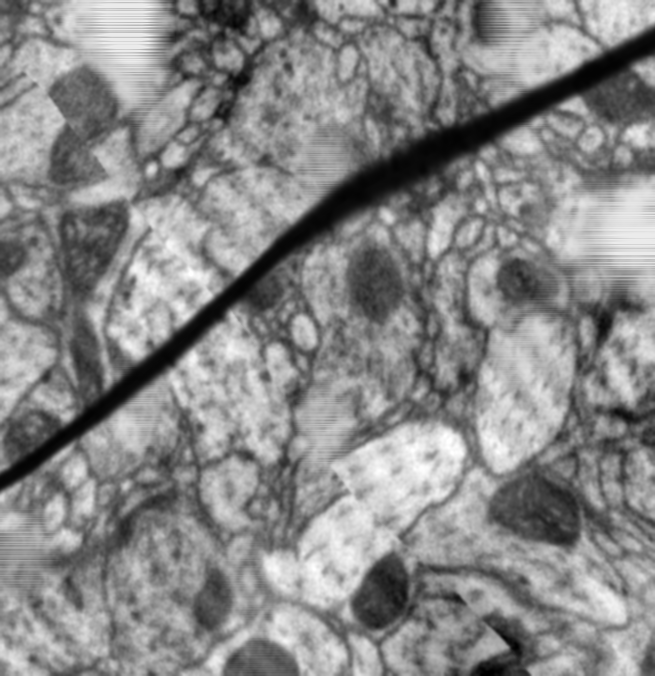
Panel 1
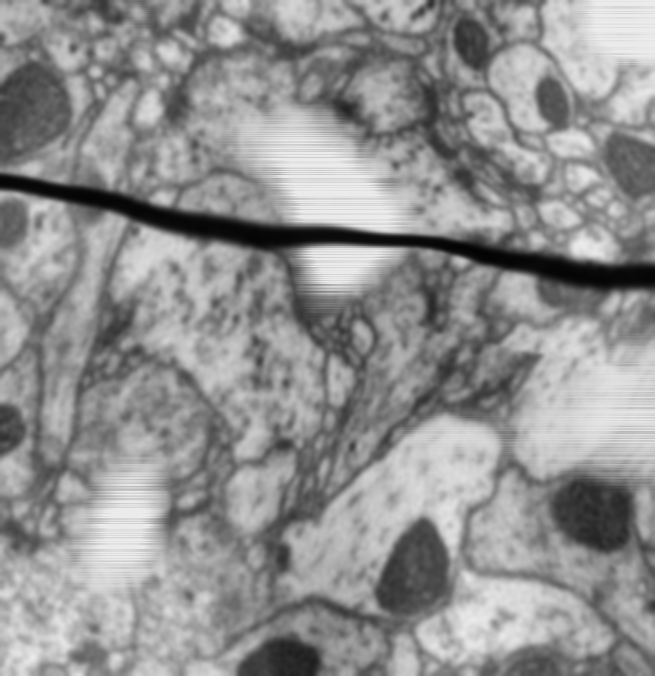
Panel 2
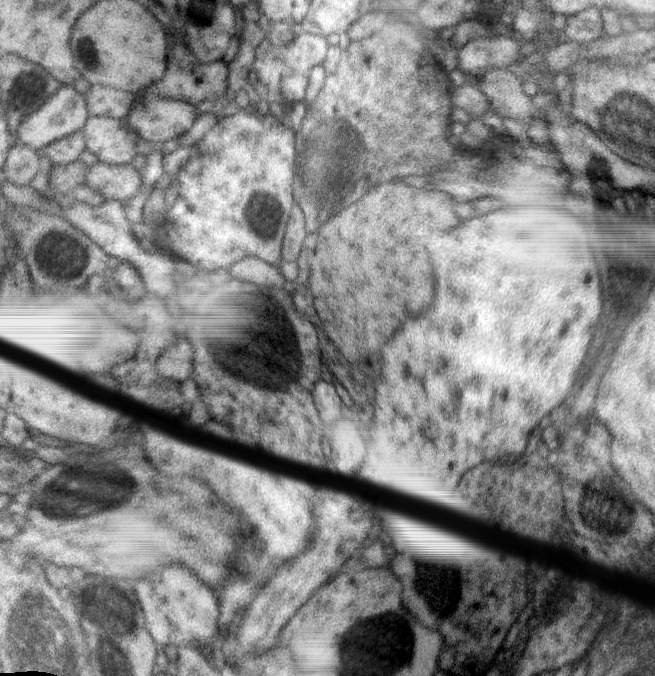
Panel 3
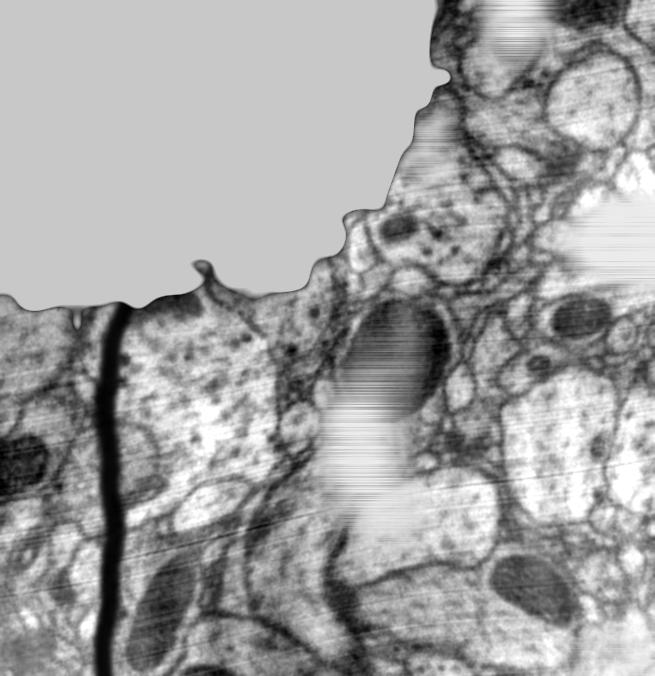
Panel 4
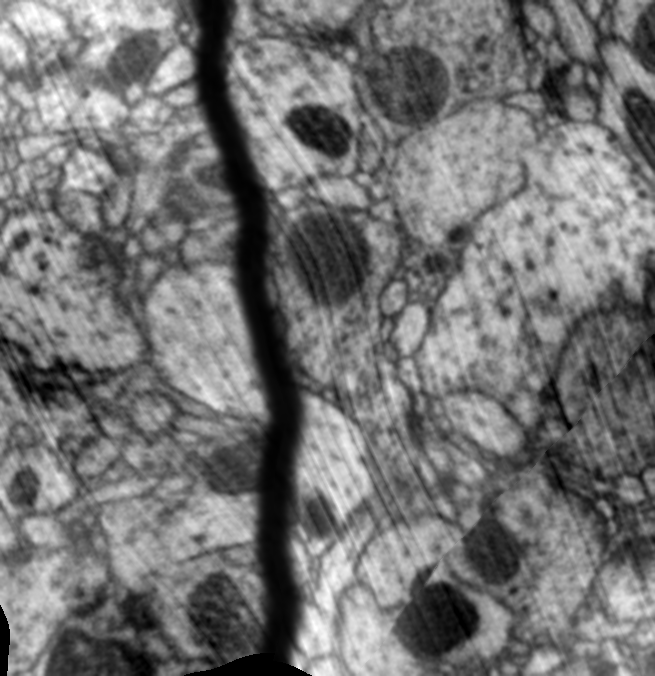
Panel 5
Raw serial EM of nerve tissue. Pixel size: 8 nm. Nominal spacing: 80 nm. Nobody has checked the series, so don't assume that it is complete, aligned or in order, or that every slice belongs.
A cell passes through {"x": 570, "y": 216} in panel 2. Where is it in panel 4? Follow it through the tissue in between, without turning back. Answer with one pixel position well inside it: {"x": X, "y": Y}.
{"x": 560, "y": 237}

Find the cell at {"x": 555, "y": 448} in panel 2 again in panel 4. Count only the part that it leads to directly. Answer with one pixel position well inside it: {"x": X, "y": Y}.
{"x": 556, "y": 440}

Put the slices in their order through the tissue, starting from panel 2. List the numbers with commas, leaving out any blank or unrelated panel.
2, 1, 5, 3, 4

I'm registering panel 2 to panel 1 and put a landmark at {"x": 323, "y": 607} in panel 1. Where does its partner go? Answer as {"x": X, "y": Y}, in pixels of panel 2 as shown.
{"x": 353, "y": 593}

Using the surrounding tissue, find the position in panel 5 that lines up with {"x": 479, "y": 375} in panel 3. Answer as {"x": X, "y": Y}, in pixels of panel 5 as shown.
{"x": 568, "y": 230}

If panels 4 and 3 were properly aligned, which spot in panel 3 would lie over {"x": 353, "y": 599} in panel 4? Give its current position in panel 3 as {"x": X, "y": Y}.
{"x": 271, "y": 552}

